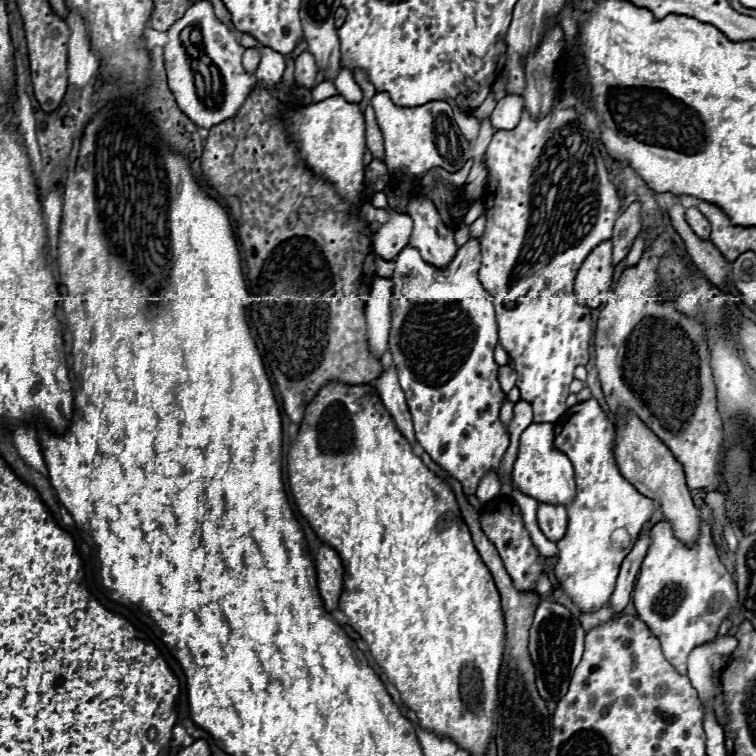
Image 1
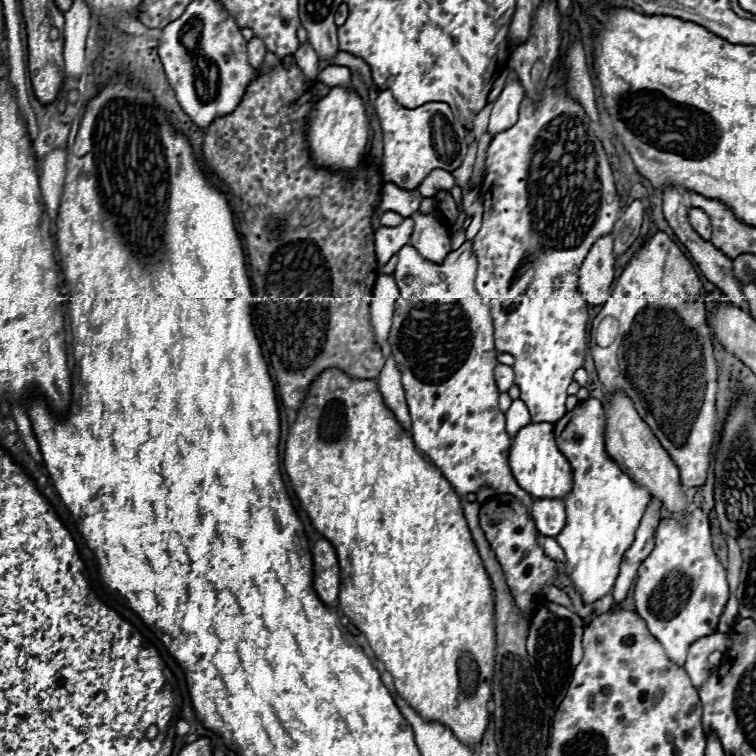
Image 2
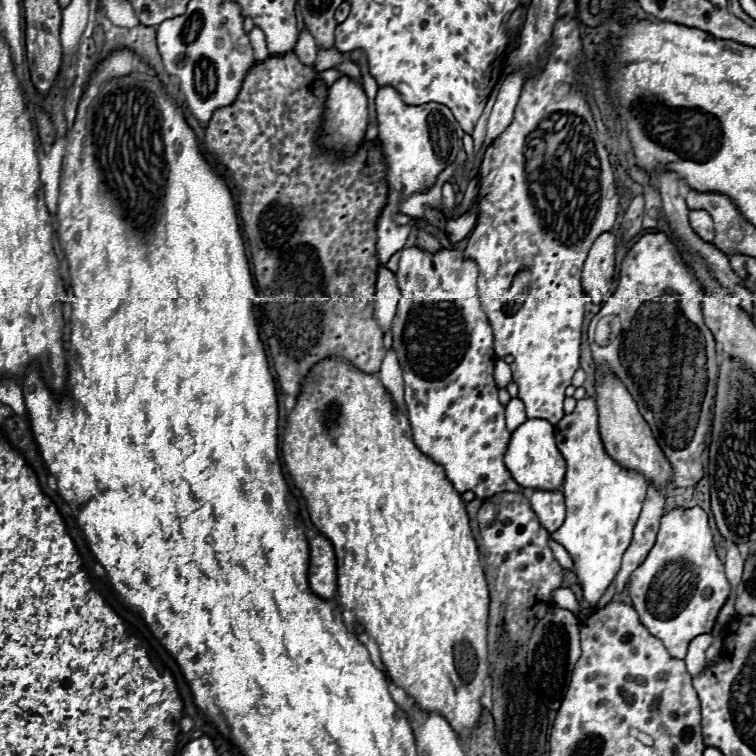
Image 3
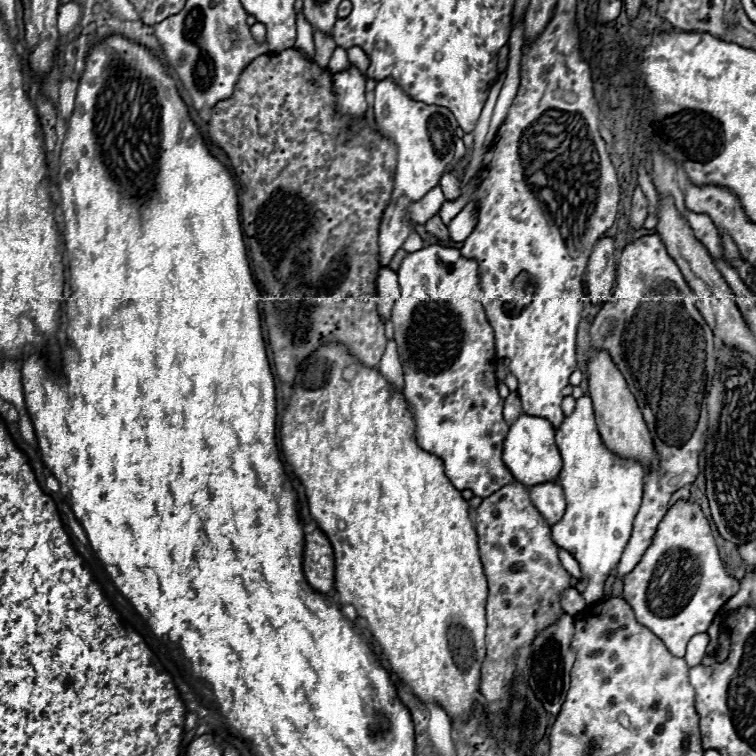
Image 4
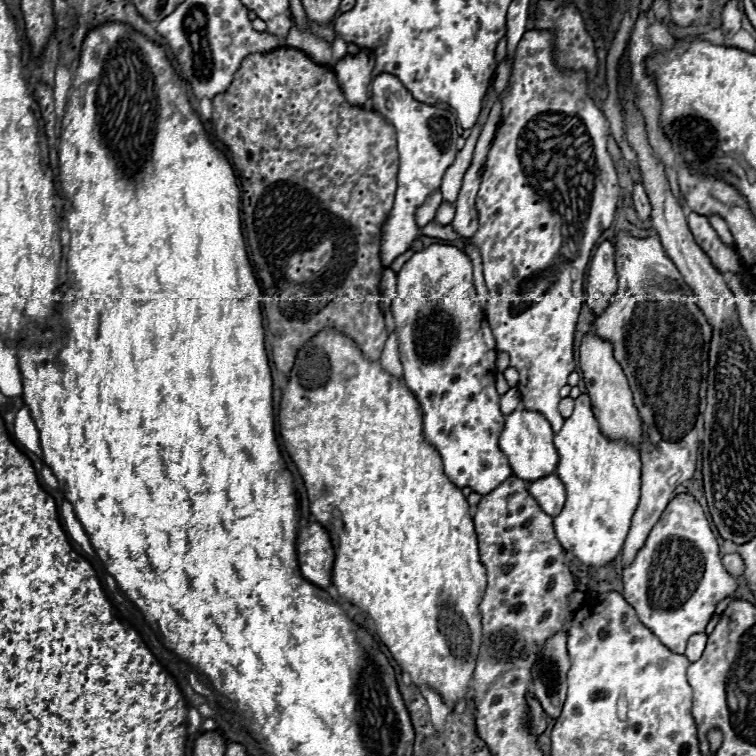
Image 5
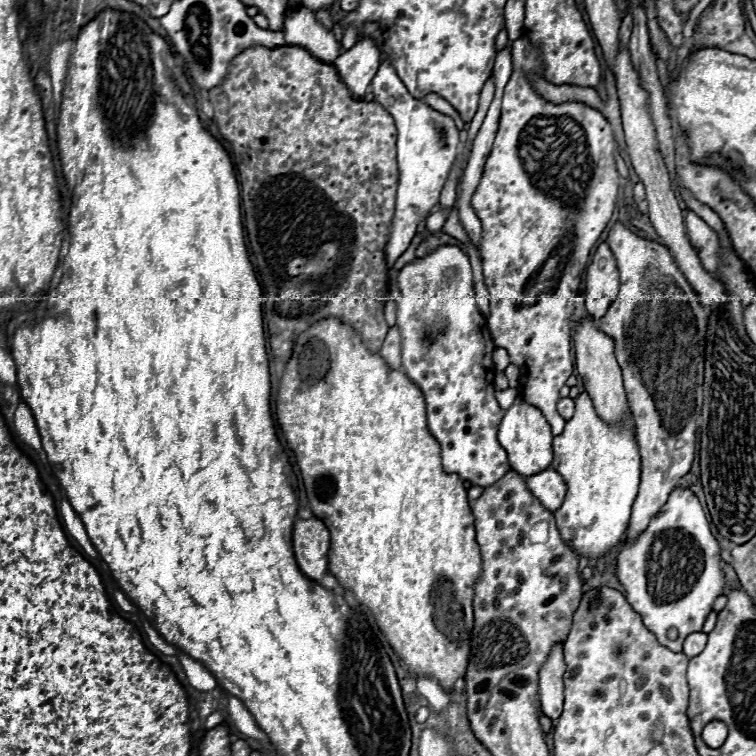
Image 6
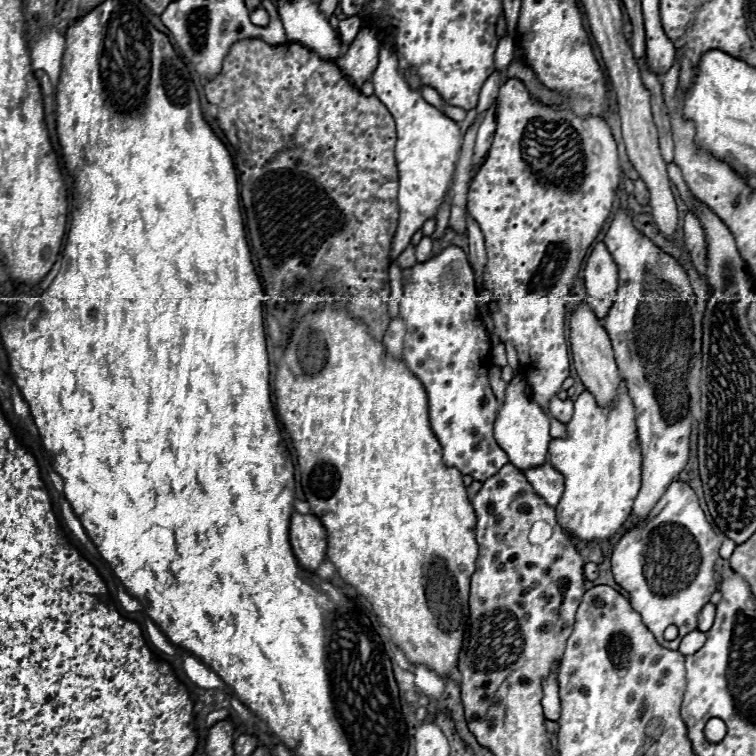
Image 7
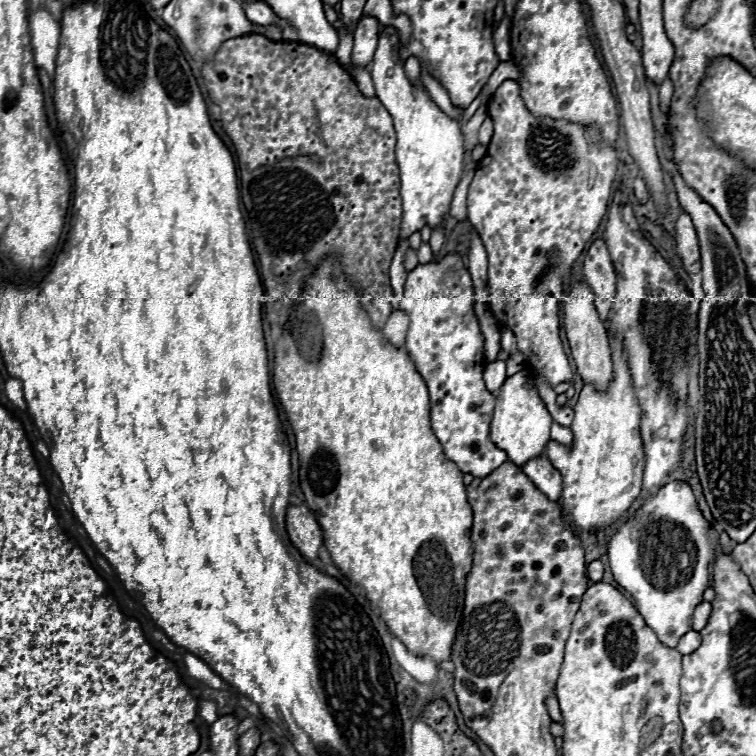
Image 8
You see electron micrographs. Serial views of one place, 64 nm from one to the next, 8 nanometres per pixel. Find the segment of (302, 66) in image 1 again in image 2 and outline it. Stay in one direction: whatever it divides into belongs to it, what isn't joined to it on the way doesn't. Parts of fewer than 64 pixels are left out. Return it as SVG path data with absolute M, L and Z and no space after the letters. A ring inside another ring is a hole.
M310 44L300 46L294 52L294 60L296 60L296 66L300 66L304 78L308 78L308 82L314 84L316 82L316 76L318 76L318 56L312 50L312 46Z

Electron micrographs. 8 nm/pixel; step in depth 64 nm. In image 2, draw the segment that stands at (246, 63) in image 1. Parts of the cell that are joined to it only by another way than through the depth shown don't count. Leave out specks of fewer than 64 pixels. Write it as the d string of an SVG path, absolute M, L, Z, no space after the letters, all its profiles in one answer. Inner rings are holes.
M252 38L248 42L248 64L252 68L258 68L258 64L262 64L264 56L266 56L266 46L262 44L260 38Z

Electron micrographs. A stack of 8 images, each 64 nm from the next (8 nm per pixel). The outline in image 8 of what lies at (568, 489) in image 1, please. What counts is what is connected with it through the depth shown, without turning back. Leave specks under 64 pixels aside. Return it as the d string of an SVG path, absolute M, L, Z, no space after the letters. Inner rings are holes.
M522 370L506 378L500 390L494 416L492 416L492 426L490 426L490 438L494 440L494 444L502 448L516 466L524 466L524 462L542 456L544 446L550 440L550 424L552 424L552 418L534 388L532 376L526 370Z

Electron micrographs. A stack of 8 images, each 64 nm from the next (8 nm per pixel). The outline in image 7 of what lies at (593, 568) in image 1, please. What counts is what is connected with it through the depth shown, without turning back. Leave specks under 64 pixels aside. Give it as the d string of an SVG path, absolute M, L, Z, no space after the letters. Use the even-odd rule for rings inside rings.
M620 382L618 400L612 408L600 408L590 392L578 396L574 416L566 424L566 436L550 442L548 462L560 470L566 482L564 496L556 506L556 518L562 530L578 542L600 544L612 540L632 512L642 470L636 412L624 382Z

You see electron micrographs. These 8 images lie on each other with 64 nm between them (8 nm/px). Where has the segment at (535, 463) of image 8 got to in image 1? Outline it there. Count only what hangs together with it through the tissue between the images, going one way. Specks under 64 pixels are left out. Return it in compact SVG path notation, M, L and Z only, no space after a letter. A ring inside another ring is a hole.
M540 504L538 506L538 526L548 540L558 542L560 538L564 538L566 530L568 530L566 508L552 506L552 504Z

